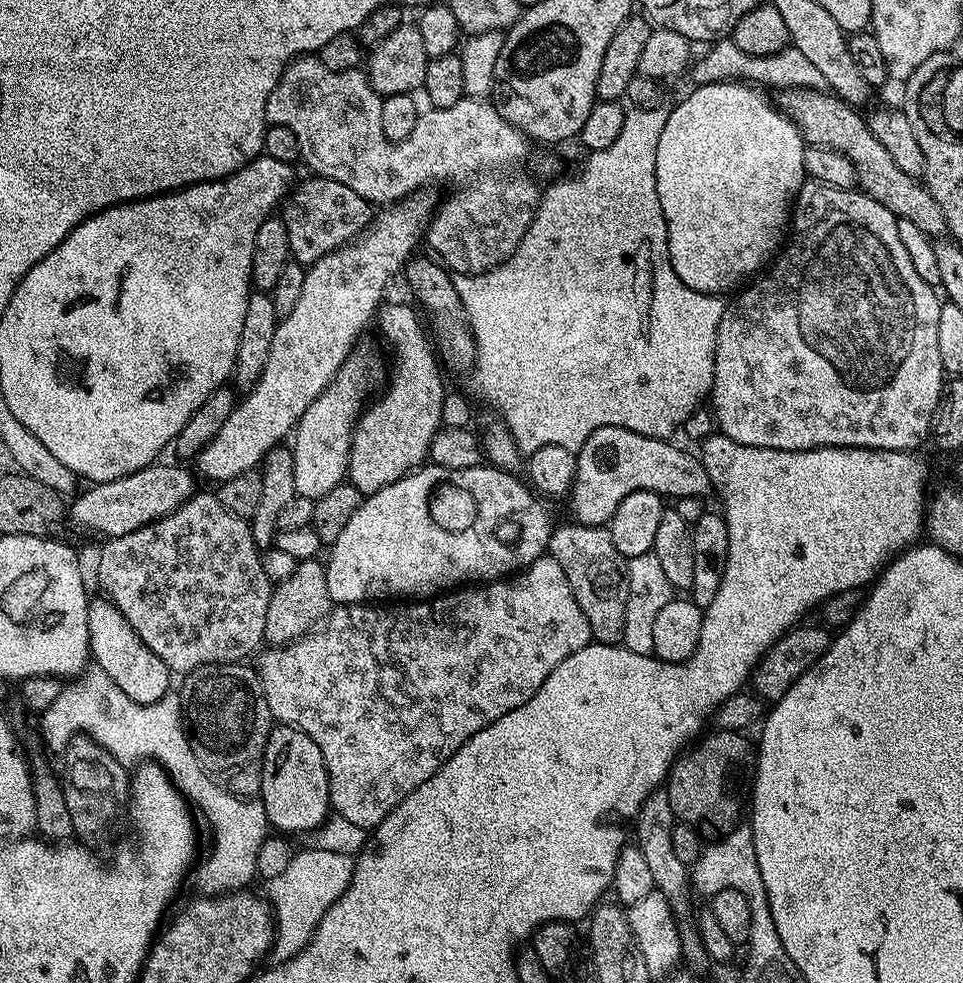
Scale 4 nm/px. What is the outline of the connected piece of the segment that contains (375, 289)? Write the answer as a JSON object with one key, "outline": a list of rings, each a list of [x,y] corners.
{"outline":[[[421,190],[407,196],[405,200],[398,200],[389,204],[383,210],[375,213],[374,219],[355,240],[349,240],[340,248],[335,248],[330,254],[318,258],[318,262],[307,265],[302,282],[302,294],[298,298],[294,310],[286,314],[277,323],[274,330],[274,343],[270,346],[270,358],[266,358],[266,370],[262,370],[262,378],[253,388],[247,389],[248,396],[237,403],[234,414],[226,418],[226,426],[218,430],[214,442],[210,442],[195,457],[195,471],[208,480],[223,482],[230,478],[238,478],[238,474],[253,471],[263,461],[264,455],[271,448],[289,439],[290,433],[300,423],[302,414],[310,410],[310,402],[326,390],[338,374],[346,358],[351,356],[357,347],[356,339],[364,332],[368,323],[373,323],[382,301],[384,291],[392,279],[397,279],[398,273],[408,263],[410,257],[417,251],[416,243],[421,243],[427,233],[428,225],[432,223],[432,213],[437,207],[438,200]]]}

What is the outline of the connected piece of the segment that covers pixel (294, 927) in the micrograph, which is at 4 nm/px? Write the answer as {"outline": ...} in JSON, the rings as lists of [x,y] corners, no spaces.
{"outline":[[[301,847],[296,856],[290,858],[286,871],[278,874],[278,878],[267,881],[266,899],[276,918],[276,941],[272,943],[270,953],[273,961],[294,958],[308,945],[328,907],[339,900],[350,886],[355,869],[355,859],[344,852],[335,852],[332,848]]]}

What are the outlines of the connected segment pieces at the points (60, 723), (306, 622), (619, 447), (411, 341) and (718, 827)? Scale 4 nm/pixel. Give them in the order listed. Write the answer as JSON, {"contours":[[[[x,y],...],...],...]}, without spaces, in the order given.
{"contours":[[[[92,666],[79,678],[61,687],[54,706],[43,712],[39,720],[40,736],[45,746],[56,754],[63,753],[77,734],[83,734],[97,740],[125,766],[155,762],[168,773],[189,805],[199,815],[200,812],[204,815],[212,831],[212,849],[194,868],[194,880],[196,876],[196,888],[201,897],[239,892],[247,889],[251,880],[257,879],[258,850],[262,850],[262,842],[270,834],[264,803],[259,798],[243,800],[232,795],[205,772],[198,758],[194,758],[194,750],[188,741],[179,695],[169,694],[153,704],[139,704],[134,698],[126,698],[126,694],[106,678],[103,670]]],[[[316,558],[299,561],[292,577],[273,587],[270,606],[266,606],[264,631],[264,640],[269,645],[283,646],[307,636],[331,613],[334,605],[330,598],[330,590],[326,590],[324,564],[318,561]]],[[[602,426],[584,440],[584,444],[576,453],[576,476],[567,493],[566,501],[572,507],[575,523],[607,525],[612,519],[614,510],[626,494],[634,494],[638,490],[650,490],[662,498],[675,498],[677,496],[707,497],[707,492],[713,491],[710,474],[706,474],[706,466],[700,461],[695,451],[687,452],[684,448],[675,448],[671,439],[659,440],[653,436],[642,436],[632,430],[620,426]]],[[[385,303],[379,309],[378,324],[380,320],[380,330],[388,342],[389,350],[392,351],[392,377],[388,380],[388,389],[376,401],[373,399],[360,413],[360,419],[356,421],[356,429],[352,431],[352,445],[348,451],[347,479],[361,494],[371,494],[382,490],[398,482],[408,473],[415,472],[428,460],[430,442],[434,442],[434,434],[442,427],[440,419],[446,385],[444,385],[443,378],[440,377],[442,365],[430,343],[429,333],[417,309],[411,303],[410,305],[387,304]]],[[[716,730],[713,733],[713,736],[705,735],[691,749],[692,753],[689,751],[677,759],[668,774],[666,789],[670,807],[679,823],[689,824],[701,834],[727,834],[741,823],[740,811],[746,808],[758,752],[744,732]]]]}

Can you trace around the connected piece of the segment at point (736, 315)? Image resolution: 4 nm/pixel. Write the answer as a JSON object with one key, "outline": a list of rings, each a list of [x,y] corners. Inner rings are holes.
{"outline":[[[813,179],[800,187],[790,212],[790,235],[771,265],[772,273],[753,279],[749,283],[753,284],[741,296],[733,295],[732,304],[730,300],[722,314],[722,322],[718,322],[710,415],[723,435],[746,446],[795,452],[811,448],[881,448],[910,452],[919,449],[924,439],[929,439],[931,418],[946,381],[942,358],[938,358],[938,314],[942,300],[933,285],[918,278],[918,270],[914,270],[914,262],[910,262],[910,254],[906,254],[906,246],[902,246],[902,238],[898,238],[896,221],[896,215],[886,210],[882,202],[864,195],[863,191],[835,188]]]}

